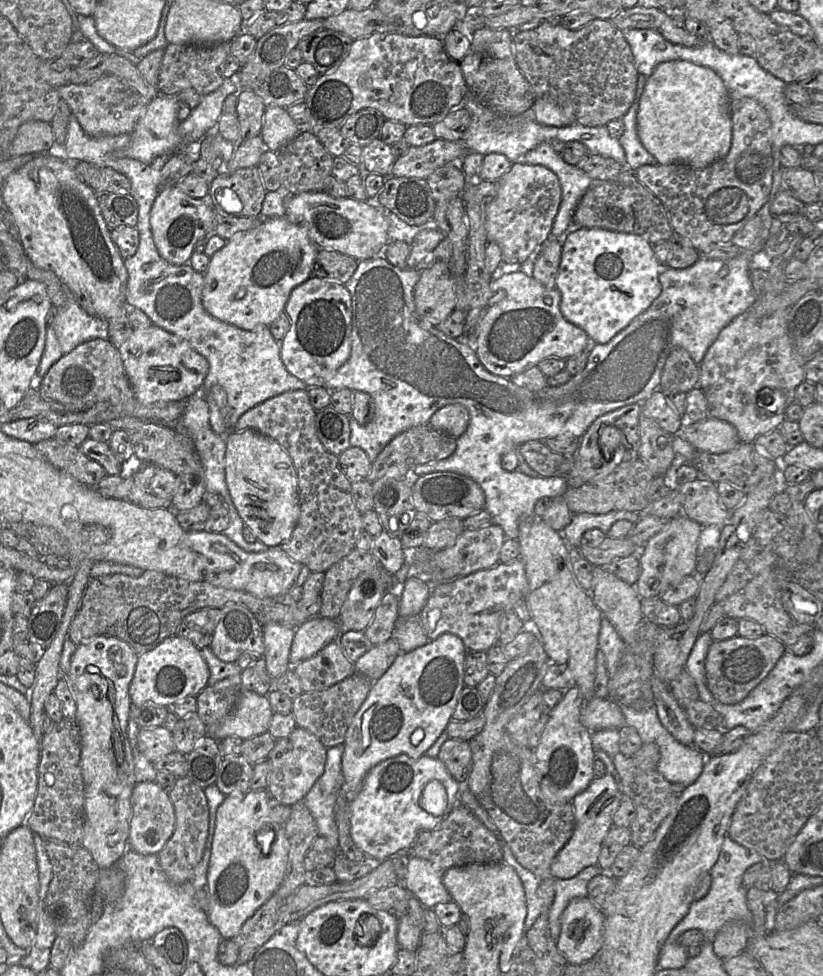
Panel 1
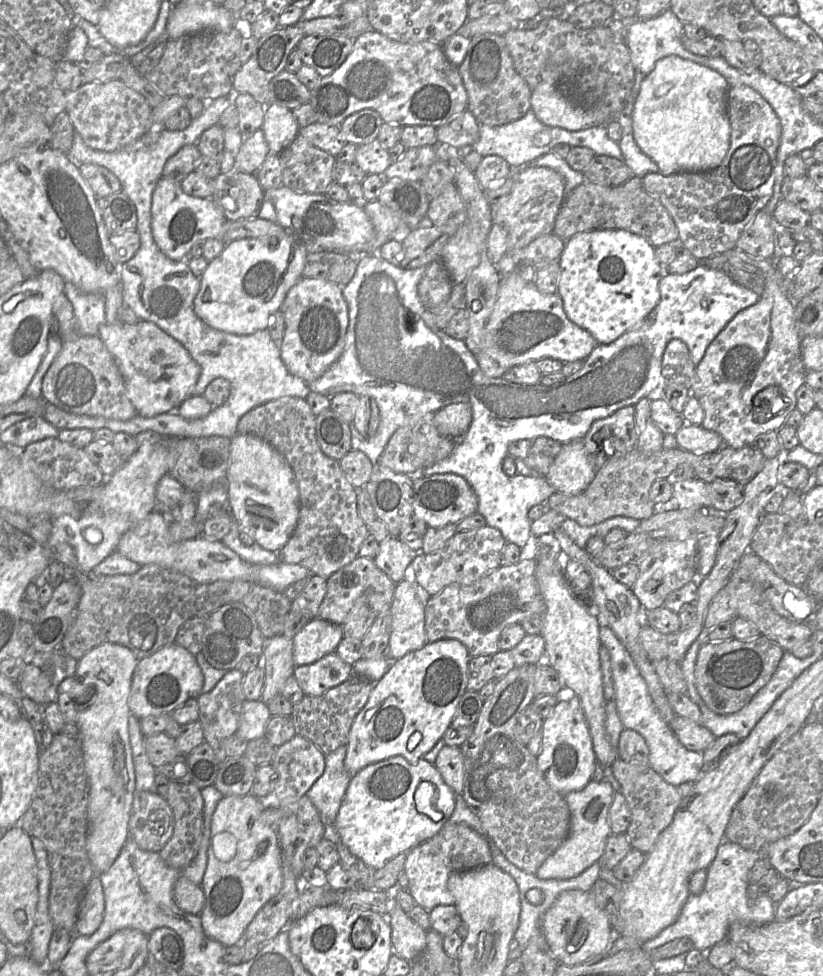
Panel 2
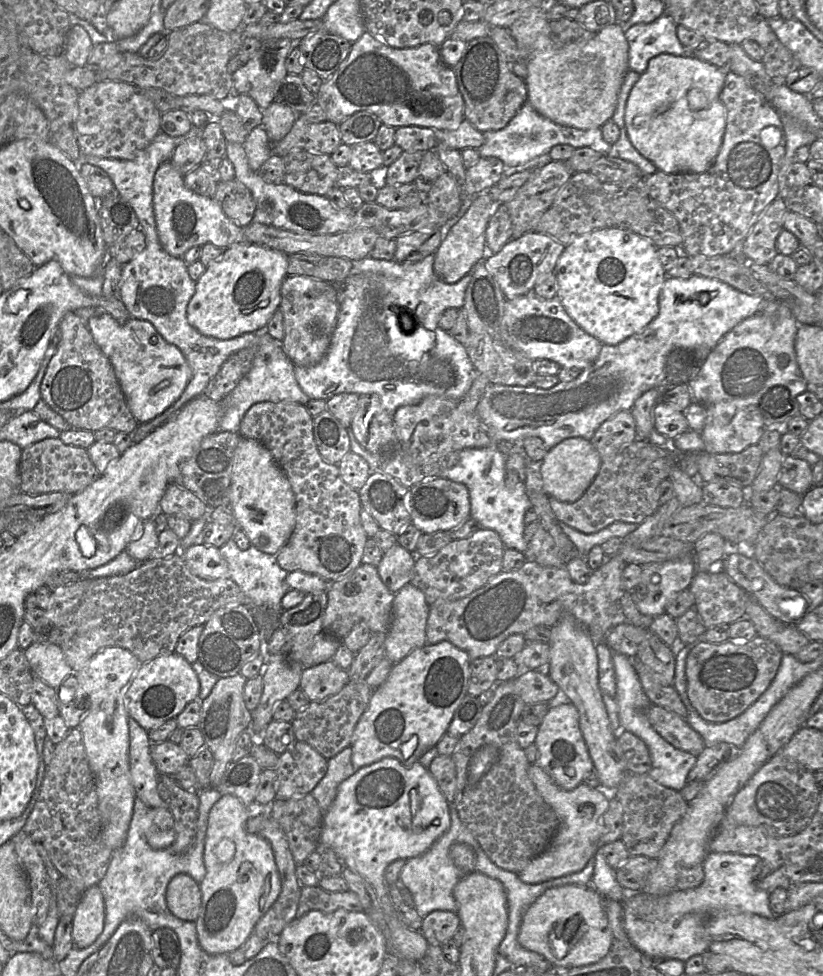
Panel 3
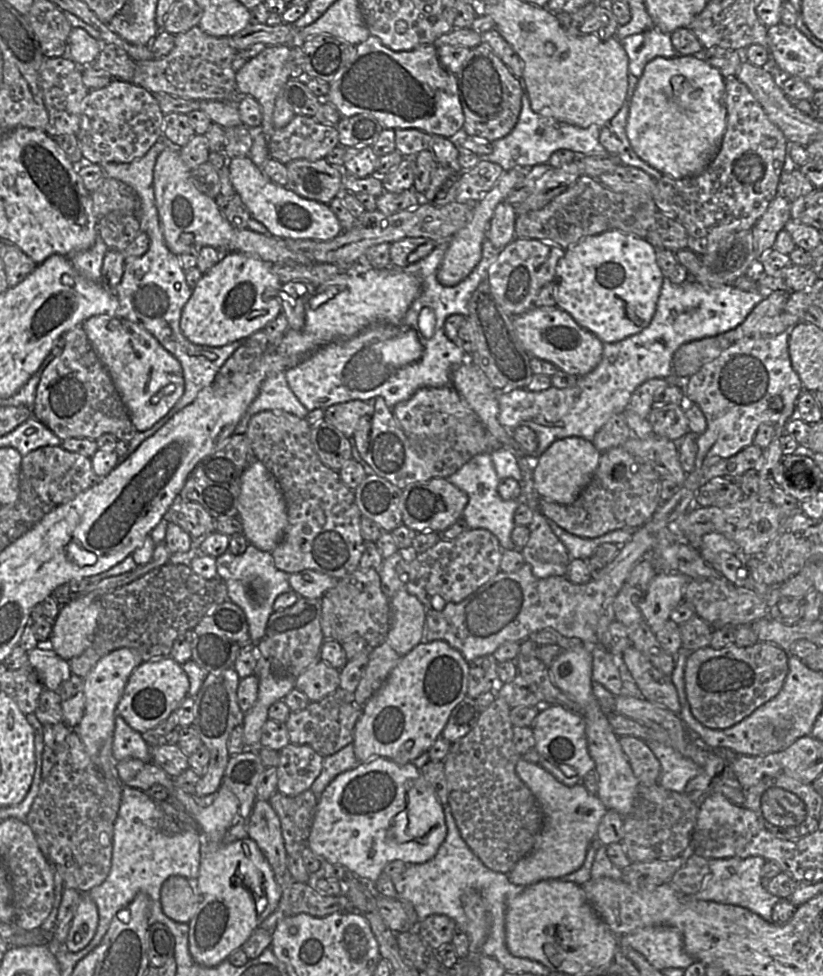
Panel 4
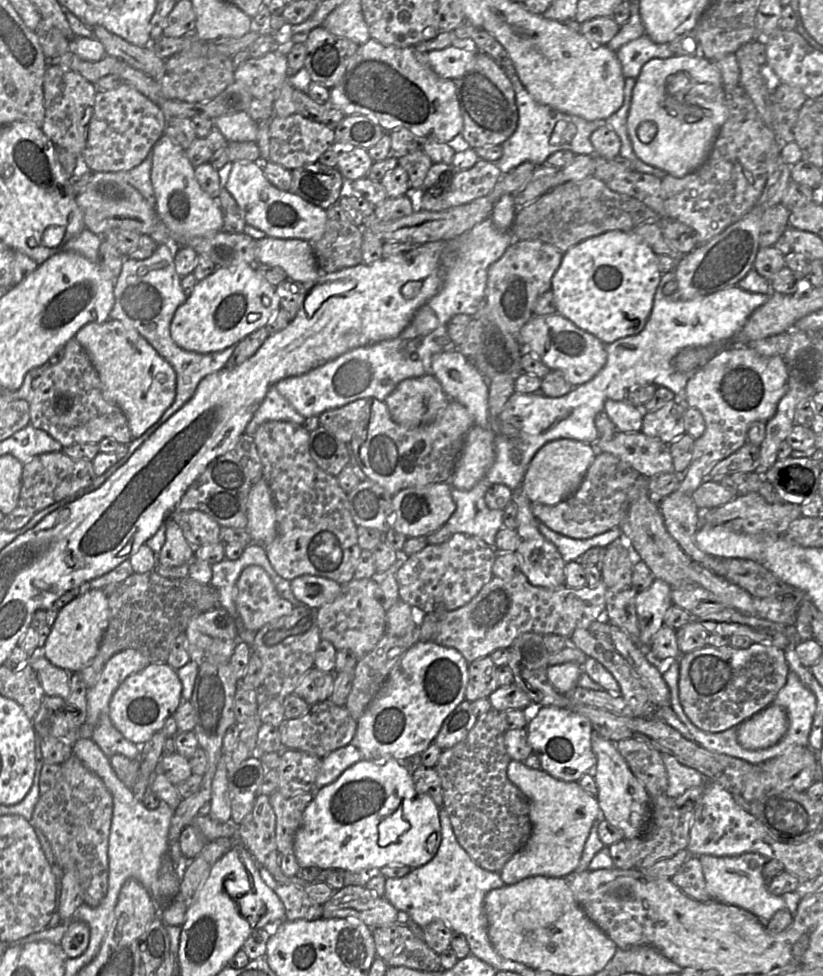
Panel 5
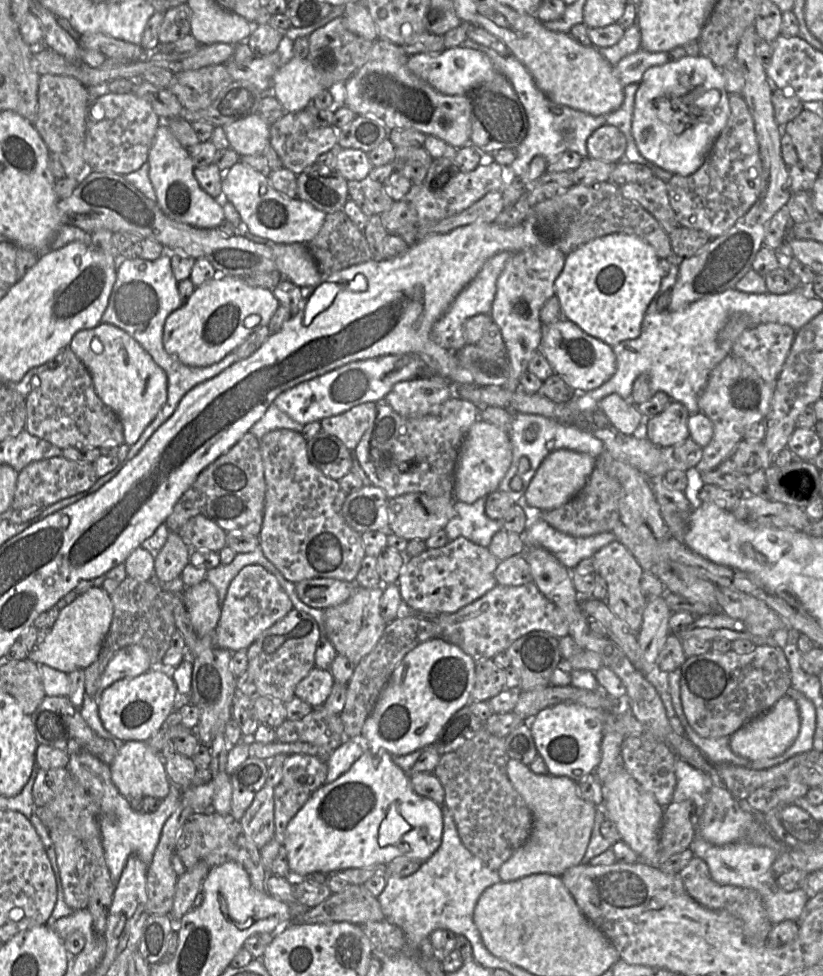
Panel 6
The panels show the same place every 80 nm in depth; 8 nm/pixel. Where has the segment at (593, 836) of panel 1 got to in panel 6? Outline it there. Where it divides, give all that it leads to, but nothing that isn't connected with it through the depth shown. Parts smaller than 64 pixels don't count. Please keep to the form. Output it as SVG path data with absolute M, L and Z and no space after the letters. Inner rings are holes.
M515 759L508 761L506 771L513 788L531 812L533 828L527 841L497 870L501 881L531 874L561 876L566 869L580 864L590 840L597 805L583 799L577 782L568 777L536 774Z

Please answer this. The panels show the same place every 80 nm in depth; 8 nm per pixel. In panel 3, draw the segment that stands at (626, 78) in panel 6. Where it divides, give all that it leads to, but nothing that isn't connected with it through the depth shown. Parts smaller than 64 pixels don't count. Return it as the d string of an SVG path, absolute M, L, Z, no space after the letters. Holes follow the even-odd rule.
M667 13L647 24L635 24L626 32L629 45L629 69L642 75L650 59L659 54L691 54L679 41L677 25Z

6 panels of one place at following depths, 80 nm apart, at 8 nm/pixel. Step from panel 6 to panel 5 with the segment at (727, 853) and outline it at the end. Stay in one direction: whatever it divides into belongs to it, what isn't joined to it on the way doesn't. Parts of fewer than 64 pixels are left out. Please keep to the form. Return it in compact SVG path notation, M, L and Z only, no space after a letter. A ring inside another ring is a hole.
M744 853L737 856L697 856L703 868L706 891L711 900L741 907L754 914L764 925L781 909L791 909L794 914L794 903L791 896L777 896L767 887L768 880L762 874L763 866L768 859L758 853Z

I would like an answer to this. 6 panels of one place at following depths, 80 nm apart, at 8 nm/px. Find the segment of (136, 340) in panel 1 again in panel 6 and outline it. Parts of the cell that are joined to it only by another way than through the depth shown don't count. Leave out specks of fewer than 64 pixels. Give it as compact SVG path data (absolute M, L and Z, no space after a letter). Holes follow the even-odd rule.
M108 323L78 331L68 347L88 369L98 397L120 419L124 443L133 445L167 400L165 371L132 336Z

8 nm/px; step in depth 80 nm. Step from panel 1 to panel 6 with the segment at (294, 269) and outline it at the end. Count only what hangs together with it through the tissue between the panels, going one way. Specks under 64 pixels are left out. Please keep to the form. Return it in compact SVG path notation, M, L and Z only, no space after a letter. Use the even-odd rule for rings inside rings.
M218 276L196 287L190 298L167 317L162 336L164 349L187 366L210 366L233 352L253 332L267 326L279 306L278 300L269 289L251 287L245 278Z

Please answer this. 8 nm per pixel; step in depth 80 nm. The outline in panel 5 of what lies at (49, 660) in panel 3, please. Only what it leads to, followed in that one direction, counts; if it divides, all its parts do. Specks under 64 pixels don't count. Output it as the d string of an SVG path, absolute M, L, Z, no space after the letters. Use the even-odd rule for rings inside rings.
M44 655L29 657L29 663L36 671L45 695L66 699L70 693L70 675L67 670L53 665Z

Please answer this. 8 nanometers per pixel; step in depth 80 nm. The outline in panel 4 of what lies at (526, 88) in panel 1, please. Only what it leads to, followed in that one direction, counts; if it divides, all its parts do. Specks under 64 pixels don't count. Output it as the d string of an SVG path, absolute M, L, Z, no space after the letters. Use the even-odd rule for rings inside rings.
M483 42L470 49L456 77L464 113L463 131L489 142L508 135L515 127L521 111L522 96L525 93L521 79L515 77L492 48Z

